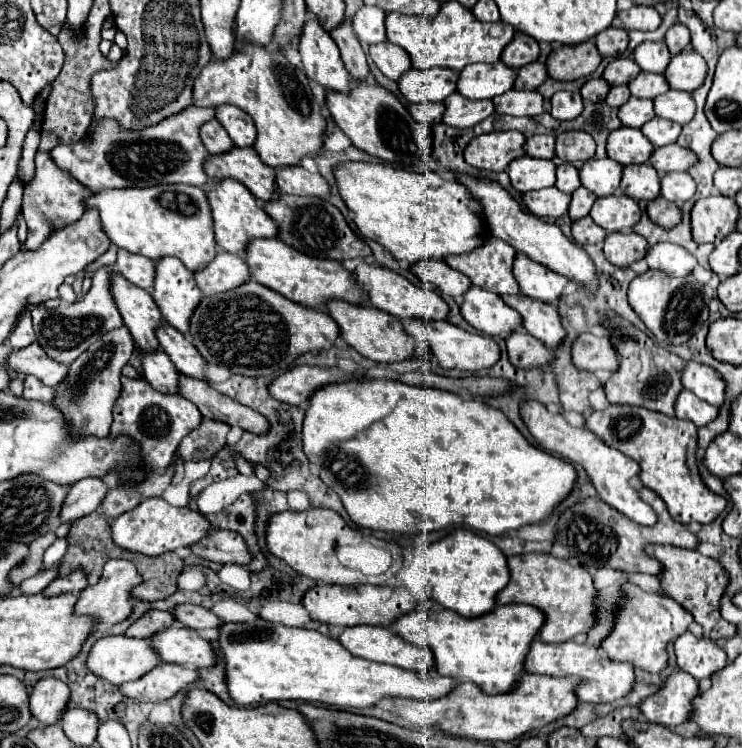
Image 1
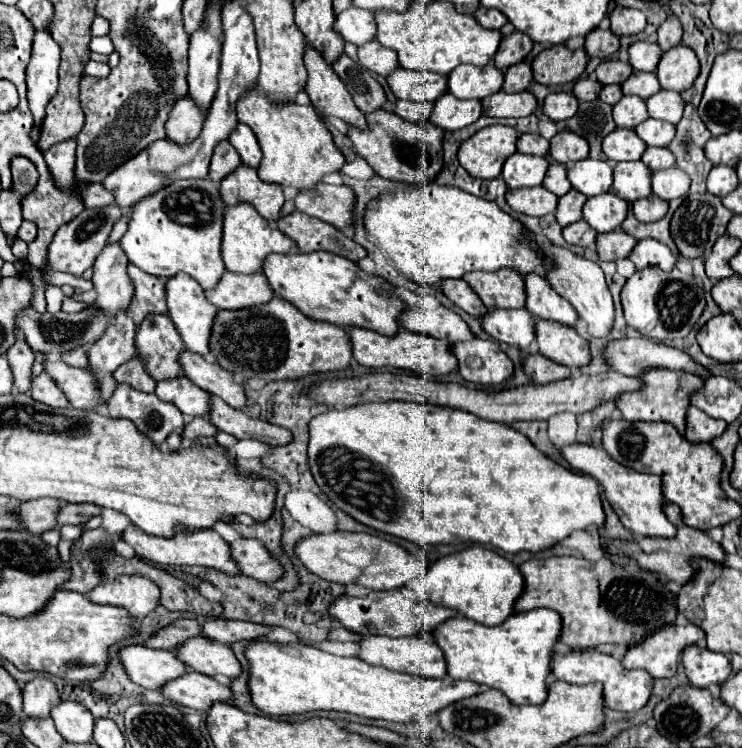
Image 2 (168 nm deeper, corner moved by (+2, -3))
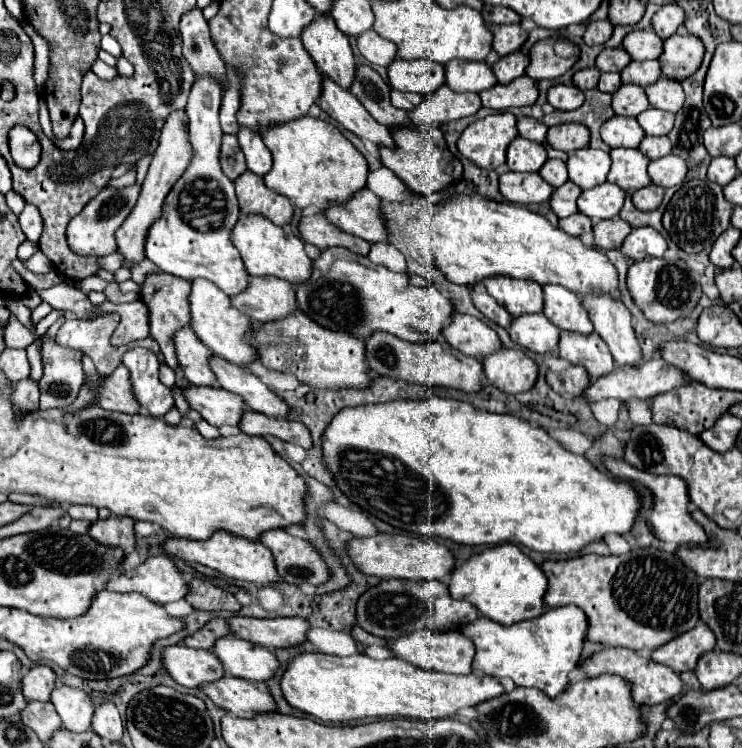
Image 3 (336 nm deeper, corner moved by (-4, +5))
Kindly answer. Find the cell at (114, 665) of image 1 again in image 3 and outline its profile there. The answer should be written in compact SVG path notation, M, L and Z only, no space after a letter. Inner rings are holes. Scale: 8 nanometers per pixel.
M188 646L166 648L164 664L170 676L186 688L200 688L202 684L216 682L224 676L222 662L212 652Z

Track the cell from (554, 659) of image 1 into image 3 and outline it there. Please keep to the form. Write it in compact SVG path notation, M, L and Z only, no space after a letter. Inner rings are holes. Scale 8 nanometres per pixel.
M604 648L604 650L596 652L590 660L582 662L580 666L582 666L582 670L584 670L590 678L602 676L602 674L622 676L624 680L628 680L628 682L632 684L634 702L638 702L640 706L642 706L642 704L654 706L654 704L672 700L672 698L676 698L676 696L682 694L682 678L680 678L678 672L674 672L670 666L664 666L664 664L658 664L658 662L654 662L654 660L650 660L650 658L640 656L640 654L636 654L634 650Z

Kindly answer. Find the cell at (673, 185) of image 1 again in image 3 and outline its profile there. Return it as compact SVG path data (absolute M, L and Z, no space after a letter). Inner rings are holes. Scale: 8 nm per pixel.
M674 154L662 156L662 158L648 164L650 180L656 186L662 186L662 188L670 188L670 186L680 184L686 176L686 170L688 170L686 162L680 156L674 156Z

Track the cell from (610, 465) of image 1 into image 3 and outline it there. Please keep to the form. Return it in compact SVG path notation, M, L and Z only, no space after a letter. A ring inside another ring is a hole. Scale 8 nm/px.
M604 460L604 464L606 464L606 468L616 478L640 482L646 488L652 490L652 494L654 494L656 500L654 500L654 510L650 514L650 522L648 524L650 524L650 530L654 532L656 538L660 538L662 542L674 542L674 544L680 544L680 546L686 546L686 544L694 544L694 546L708 544L706 532L702 532L702 526L688 512L688 504L690 504L688 486L686 486L686 482L680 476L658 476L658 474L650 474L650 472L644 472L644 470L636 470L630 464L620 462L620 460Z

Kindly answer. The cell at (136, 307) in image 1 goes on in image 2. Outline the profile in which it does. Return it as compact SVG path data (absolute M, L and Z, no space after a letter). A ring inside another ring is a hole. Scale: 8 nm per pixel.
M148 314L136 330L136 350L144 370L154 380L180 376L178 354L184 350L180 334L166 314Z

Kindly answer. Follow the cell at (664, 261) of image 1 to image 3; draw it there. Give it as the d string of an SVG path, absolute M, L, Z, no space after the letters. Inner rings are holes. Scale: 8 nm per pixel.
M650 226L634 228L622 242L620 252L632 260L642 260L646 256L662 256L666 252L666 240L662 234Z

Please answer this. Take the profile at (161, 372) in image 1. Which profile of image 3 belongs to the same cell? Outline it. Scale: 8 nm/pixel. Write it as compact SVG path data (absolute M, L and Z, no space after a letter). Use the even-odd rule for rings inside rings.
M190 386L182 390L190 408L198 410L202 418L216 426L238 426L244 414L244 400L238 394L232 394L224 388L198 388Z

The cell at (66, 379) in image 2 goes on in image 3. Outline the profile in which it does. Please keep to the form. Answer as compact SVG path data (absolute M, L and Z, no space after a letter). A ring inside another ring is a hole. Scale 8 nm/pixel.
M84 356L84 374L96 384L96 400L98 406L104 410L114 410L114 412L124 412L124 414L138 414L140 412L140 402L134 398L132 392L132 382L130 382L130 372L124 364L120 364L112 376L100 378L94 372L94 364L88 356Z

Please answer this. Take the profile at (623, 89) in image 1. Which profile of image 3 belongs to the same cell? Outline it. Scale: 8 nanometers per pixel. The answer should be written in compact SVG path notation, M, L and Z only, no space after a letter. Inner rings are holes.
M602 74L596 88L602 92L608 92L608 94L614 94L620 88L620 84L622 84L620 74Z

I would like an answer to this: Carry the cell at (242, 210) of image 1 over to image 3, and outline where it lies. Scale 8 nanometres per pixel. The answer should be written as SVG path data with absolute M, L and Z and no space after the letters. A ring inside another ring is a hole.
M242 214L232 230L232 244L240 252L250 276L276 276L290 284L302 284L312 274L312 260L304 252L304 244L294 234L284 232L262 216Z

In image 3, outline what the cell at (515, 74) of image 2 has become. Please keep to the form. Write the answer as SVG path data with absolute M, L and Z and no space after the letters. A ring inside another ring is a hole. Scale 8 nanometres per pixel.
M512 52L512 54L502 56L502 58L492 66L492 70L494 70L494 76L498 78L498 82L508 84L508 82L512 82L514 78L518 78L518 76L522 76L522 74L526 72L528 62L530 62L530 60L528 60L526 54L522 54L522 52Z

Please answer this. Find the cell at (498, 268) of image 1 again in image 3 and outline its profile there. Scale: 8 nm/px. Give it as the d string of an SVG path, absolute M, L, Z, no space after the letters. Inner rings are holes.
M492 276L492 280L484 280L484 286L488 294L502 304L512 316L522 316L522 314L534 314L542 312L544 308L544 292L540 284L530 284L530 280L510 280L504 276Z

